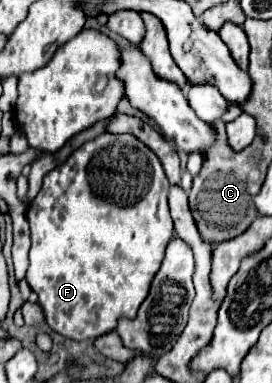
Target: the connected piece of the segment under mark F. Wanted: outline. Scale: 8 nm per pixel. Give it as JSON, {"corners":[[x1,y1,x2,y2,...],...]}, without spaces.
{"corners":[[102,133,94,141,84,143,62,165,58,165,54,171,50,171,44,177,42,191,28,205,28,223,30,223,32,247,30,247,30,265,28,265,28,271,26,271,26,281,28,281,28,287,38,295,38,305,44,311,44,321,48,323,48,327,52,331,60,333,62,337,74,339,74,341,94,341,94,339,114,331,120,317,130,317,130,319,136,317,136,311,138,311,140,303,148,295,150,281,154,279,154,273,158,273,158,269,160,269,166,245,170,243,170,239,174,235,172,217,170,217,168,201,166,201,168,187,170,187,170,183,164,175,164,169,162,169,158,157,154,153,150,153,150,149,144,143,140,143,132,135,110,135,110,133]]}

